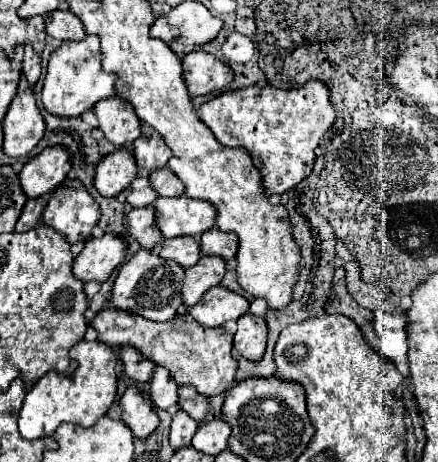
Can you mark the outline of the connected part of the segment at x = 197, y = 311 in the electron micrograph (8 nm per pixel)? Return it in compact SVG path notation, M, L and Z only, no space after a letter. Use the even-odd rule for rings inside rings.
M221 285L209 289L199 303L189 307L195 321L205 327L219 327L229 319L239 319L249 309L249 301Z

